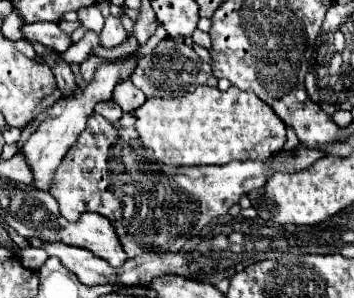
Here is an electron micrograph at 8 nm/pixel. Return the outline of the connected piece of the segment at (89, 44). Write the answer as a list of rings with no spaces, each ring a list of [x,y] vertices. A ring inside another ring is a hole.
[[[86,31],[86,35],[78,41],[78,43],[74,43],[68,51],[64,51],[64,53],[58,53],[58,57],[62,59],[62,61],[66,61],[68,65],[72,65],[72,63],[82,63],[82,61],[86,61],[86,59],[90,59],[92,55],[94,55],[94,49],[96,47],[102,47],[100,45],[100,35],[98,33],[94,33],[94,31]]]

